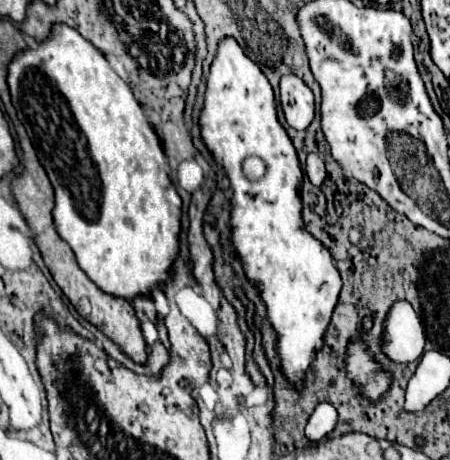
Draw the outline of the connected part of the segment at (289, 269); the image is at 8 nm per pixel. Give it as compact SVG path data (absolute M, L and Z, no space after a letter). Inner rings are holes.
M226 37L218 45L218 55L210 67L210 77L206 83L206 103L204 113L200 117L202 123L202 139L212 151L218 165L226 171L234 195L232 195L232 237L238 251L240 261L244 263L246 275L262 289L262 299L268 307L268 319L272 327L278 333L278 353L282 357L282 371L284 375L300 389L302 377L312 361L312 353L320 349L324 331L330 323L332 309L338 301L338 293L342 287L342 279L338 275L338 269L332 263L330 251L316 241L302 223L300 211L300 181L302 181L302 169L296 155L296 149L284 131L284 127L278 123L276 117L276 103L274 103L274 91L260 71L260 67L250 61L240 45ZM250 155L258 155L266 161L268 171L264 179L252 183L242 173L242 161Z

